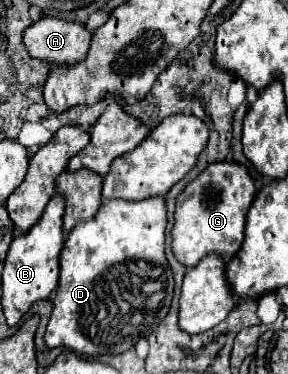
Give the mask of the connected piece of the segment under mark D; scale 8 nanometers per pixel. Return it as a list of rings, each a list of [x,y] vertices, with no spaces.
[[[164,198],[126,202],[102,202],[96,216],[88,222],[76,224],[60,252],[60,280],[54,296],[54,310],[46,328],[44,342],[48,348],[70,348],[84,356],[122,354],[130,350],[140,338],[150,336],[164,320],[174,294],[172,270],[164,256],[166,232],[166,202]]]

